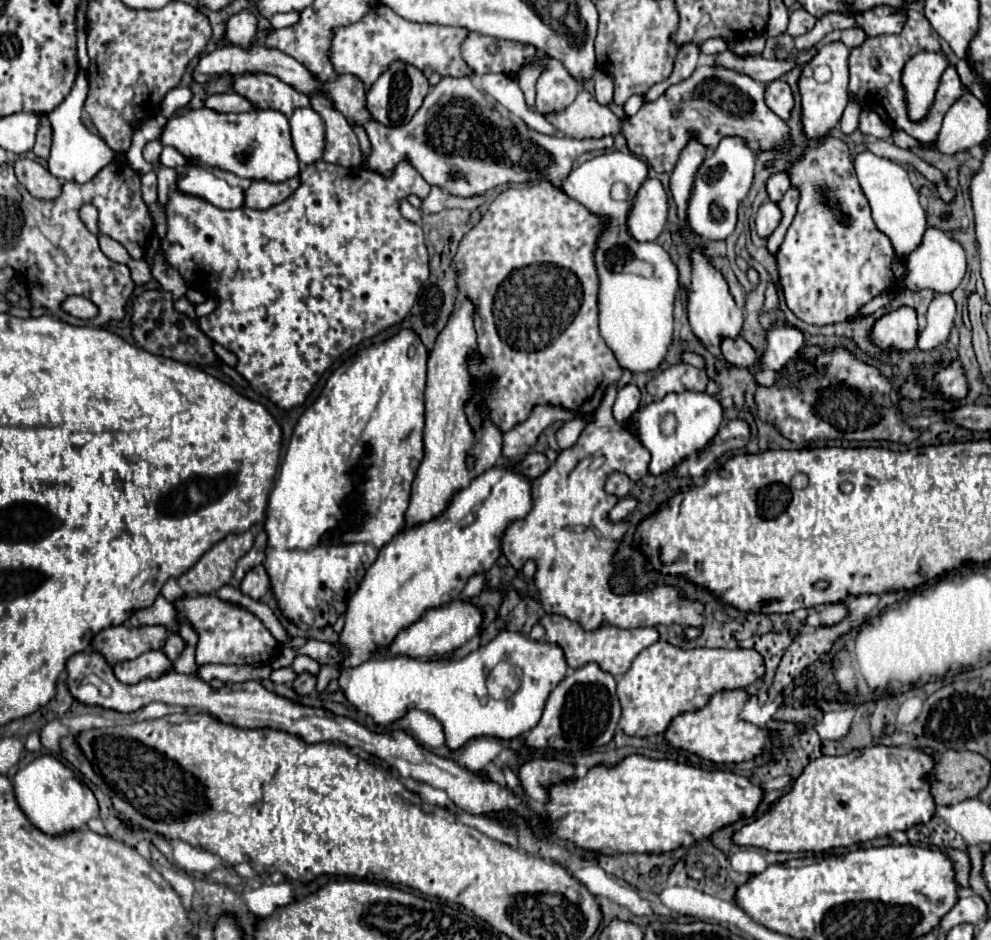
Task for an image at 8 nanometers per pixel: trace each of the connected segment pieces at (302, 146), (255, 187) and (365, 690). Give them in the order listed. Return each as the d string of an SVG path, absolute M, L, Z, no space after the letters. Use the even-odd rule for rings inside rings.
M300 108L290 118L292 142L302 164L312 164L324 152L324 122L312 108Z
M290 178L280 184L264 182L264 180L252 180L250 186L244 190L244 206L254 210L266 210L270 206L276 206L284 202L300 184L300 178Z
M500 632L492 642L468 652L466 656L442 656L438 660L416 660L408 656L370 658L356 668L344 668L340 674L340 688L352 706L374 718L376 724L388 726L400 718L408 708L428 710L444 726L446 746L450 750L462 748L468 740L478 736L494 736L512 740L532 730L544 710L550 692L566 676L566 660L560 646L550 642L530 640L520 632ZM498 662L516 664L524 678L520 690L510 702L488 696L486 678Z

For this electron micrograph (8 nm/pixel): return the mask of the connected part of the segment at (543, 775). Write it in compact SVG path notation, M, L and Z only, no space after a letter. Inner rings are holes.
M532 758L518 768L518 778L522 788L530 798L538 800L540 804L548 800L546 786L552 784L552 778L554 782L562 782L574 776L576 774L570 764L554 758Z

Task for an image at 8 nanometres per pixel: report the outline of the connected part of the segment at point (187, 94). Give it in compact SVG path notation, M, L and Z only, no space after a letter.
M172 88L172 90L168 90L168 94L164 96L164 100L160 104L162 114L166 118L170 118L176 110L186 106L190 102L190 98L192 98L192 92L188 88Z

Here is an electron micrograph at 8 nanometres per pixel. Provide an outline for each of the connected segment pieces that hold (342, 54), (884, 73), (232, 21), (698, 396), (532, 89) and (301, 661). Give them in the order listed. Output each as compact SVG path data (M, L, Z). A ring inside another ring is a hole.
M374 6L360 22L336 28L332 38L332 64L336 74L356 74L366 88L370 88L376 78L388 68L390 62L402 60L414 64L426 76L438 72L440 76L466 76L472 74L460 56L460 44L468 36L468 30L456 26L438 24L416 24L400 18L388 6Z
M906 8L904 14L908 14L908 18L900 34L884 34L876 38L866 38L858 48L850 50L848 90L852 96L856 96L858 102L864 102L864 108L876 112L882 118L882 122L886 122L890 128L904 130L906 134L918 138L924 146L930 146L936 140L936 134L940 130L946 110L964 94L964 86L960 82L960 76L956 74L954 64L948 66L948 70L944 70L944 74L940 76L940 86L936 90L936 102L932 102L932 110L928 110L928 118L924 118L924 122L912 122L908 118L908 108L904 102L904 86L900 82L904 62L908 62L908 58L912 58L912 54L918 54L920 50L942 50L942 48L940 48L940 42L932 34L930 22L924 18L920 10Z
M240 10L238 14L228 18L222 42L248 50L256 40L256 32L258 32L256 14L252 14L250 10Z
M686 391L680 394L671 393L658 402L652 402L644 408L638 408L630 418L630 428L634 430L634 434L640 438L640 442L652 454L648 472L652 476L660 476L662 472L672 470L684 458L702 450L716 436L716 432L722 424L722 418L724 418L724 410L714 396L706 392ZM668 413L674 414L674 418L676 418L676 428L674 428L672 436L664 436L660 432L660 420L662 420L662 416L666 416Z
M524 66L520 72L518 72L518 82L520 82L520 88L524 92L524 98L526 98L526 104L530 108L534 108L534 98L536 98L536 80L540 76L542 68L538 66Z
M298 654L298 656L294 658L294 662L292 662L292 670L294 670L296 674L300 674L300 672L310 672L310 674L316 674L316 672L320 670L320 664L318 664L314 658L310 658L310 656Z

